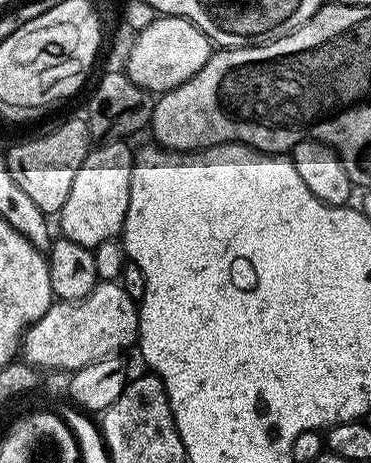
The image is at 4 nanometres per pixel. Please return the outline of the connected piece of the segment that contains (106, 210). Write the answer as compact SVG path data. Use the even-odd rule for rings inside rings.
M114 140L110 144L95 147L86 156L80 170L76 170L72 194L68 194L68 202L64 202L60 213L61 235L65 239L93 250L100 242L121 237L124 218L130 212L128 198L132 170L136 163L136 156L130 153L130 146L125 140Z

